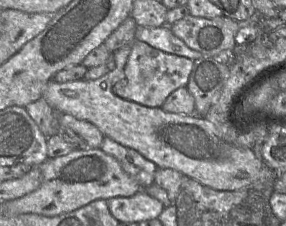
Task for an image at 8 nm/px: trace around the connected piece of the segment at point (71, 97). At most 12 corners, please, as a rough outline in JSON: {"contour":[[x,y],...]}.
{"contour":[[131,45],[102,77],[50,80],[42,98],[158,168],[211,189],[259,180],[263,161],[195,113],[114,94]]}

